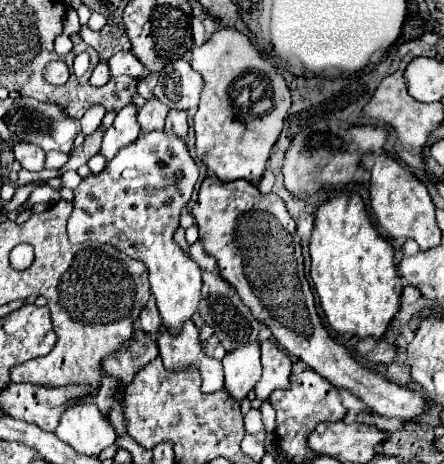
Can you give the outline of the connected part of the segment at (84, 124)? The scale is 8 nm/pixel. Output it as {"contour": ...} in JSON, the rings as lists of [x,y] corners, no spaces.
{"contour":[[[91,108],[83,118],[81,118],[81,132],[85,134],[85,136],[89,136],[91,132],[95,132],[97,128],[99,128],[99,124],[101,124],[101,118],[103,118],[103,110],[101,108]]]}

